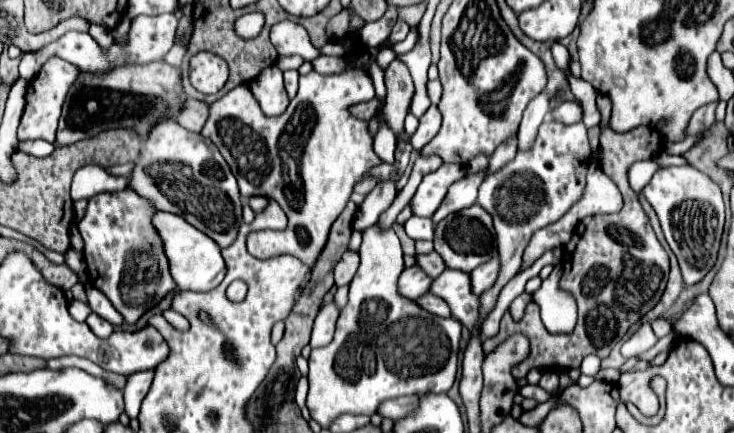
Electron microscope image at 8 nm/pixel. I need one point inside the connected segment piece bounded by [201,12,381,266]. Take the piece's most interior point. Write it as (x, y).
(309, 158)

